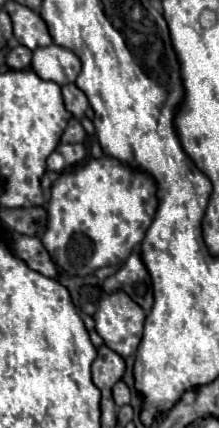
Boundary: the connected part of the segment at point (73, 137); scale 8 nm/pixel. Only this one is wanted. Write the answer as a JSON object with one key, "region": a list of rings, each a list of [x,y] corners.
{"region":[[[71,118],[67,128],[63,130],[63,136],[61,136],[61,142],[83,142],[85,140],[85,130],[81,126],[81,122],[77,118]]]}

